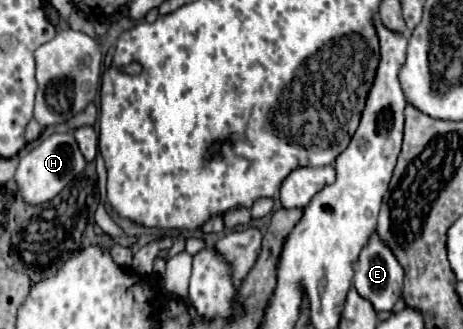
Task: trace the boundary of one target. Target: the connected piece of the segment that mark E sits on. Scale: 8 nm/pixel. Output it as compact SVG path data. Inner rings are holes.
M373 234L369 244L361 250L359 262L355 264L353 286L361 296L373 302L375 310L391 312L401 298L403 270L377 234Z

